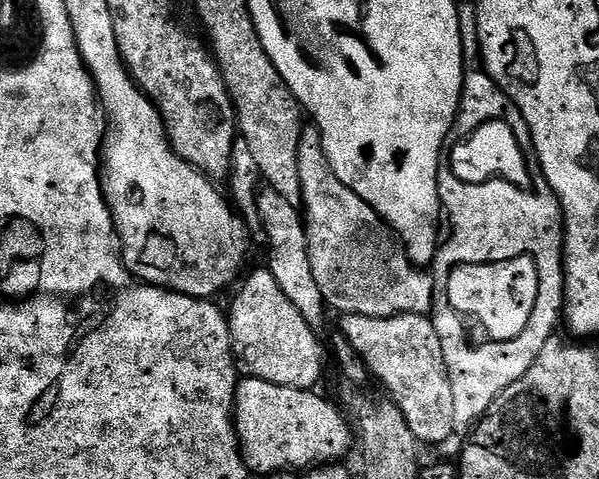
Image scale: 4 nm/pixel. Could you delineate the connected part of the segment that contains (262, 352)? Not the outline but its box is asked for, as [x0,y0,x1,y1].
[228,269,323,391]

